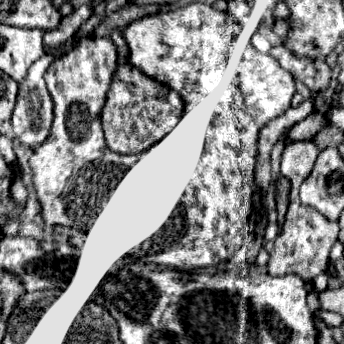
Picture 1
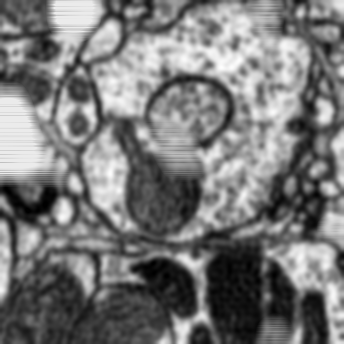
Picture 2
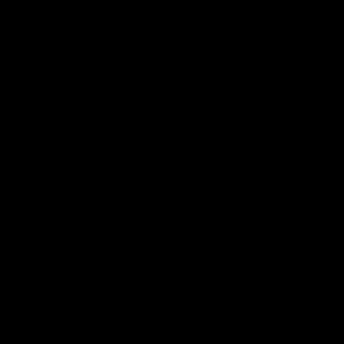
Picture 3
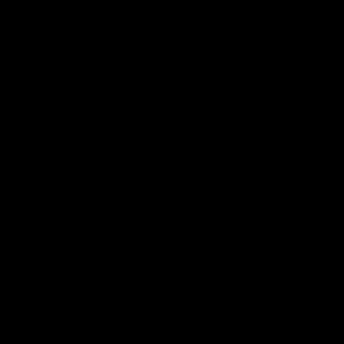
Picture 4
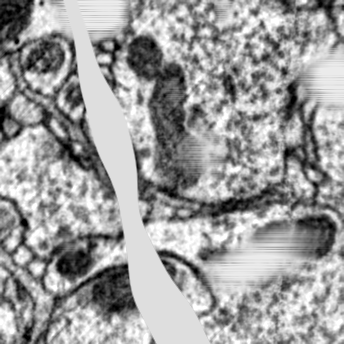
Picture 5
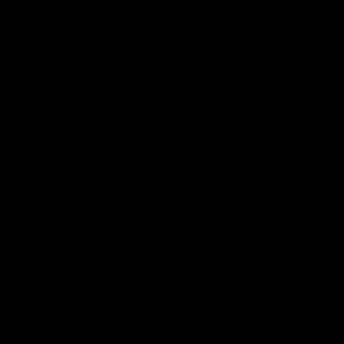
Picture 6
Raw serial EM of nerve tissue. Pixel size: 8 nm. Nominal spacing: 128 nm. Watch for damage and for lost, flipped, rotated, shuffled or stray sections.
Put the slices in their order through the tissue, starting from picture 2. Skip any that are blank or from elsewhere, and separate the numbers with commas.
2, 1, 5

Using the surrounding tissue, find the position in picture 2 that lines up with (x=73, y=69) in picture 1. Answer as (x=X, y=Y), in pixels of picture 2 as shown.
(x=118, y=66)

